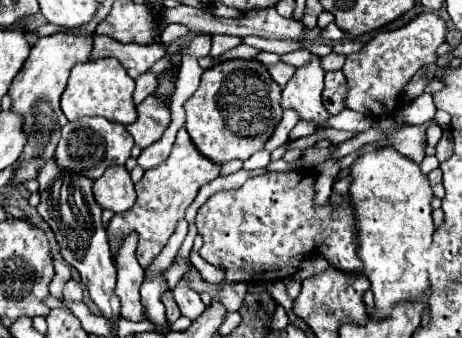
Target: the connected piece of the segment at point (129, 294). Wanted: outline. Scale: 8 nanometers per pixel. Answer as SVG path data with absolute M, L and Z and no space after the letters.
M128 233L112 257L118 271L114 293L122 303L120 315L128 321L144 319L140 305L140 287L144 281L144 269L140 269L140 263L136 259L136 245L138 245L138 235Z

